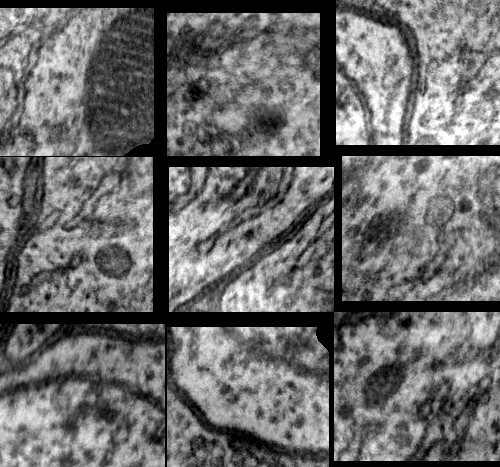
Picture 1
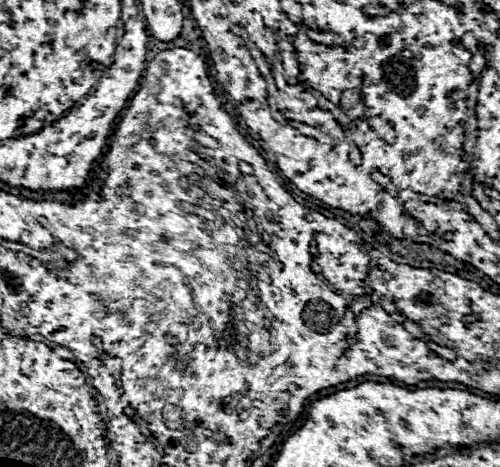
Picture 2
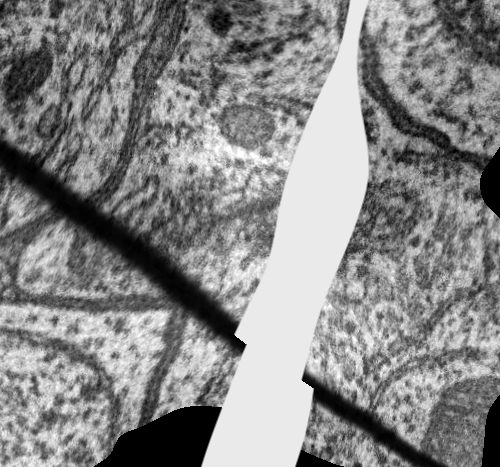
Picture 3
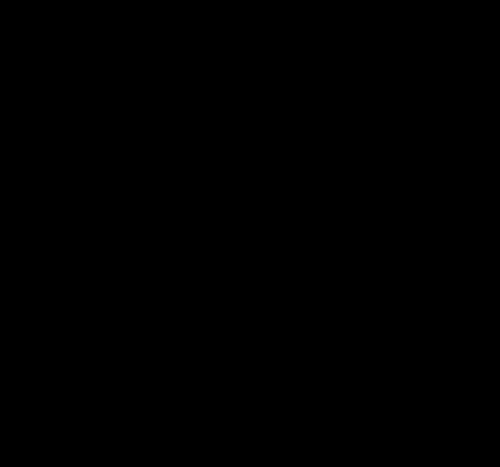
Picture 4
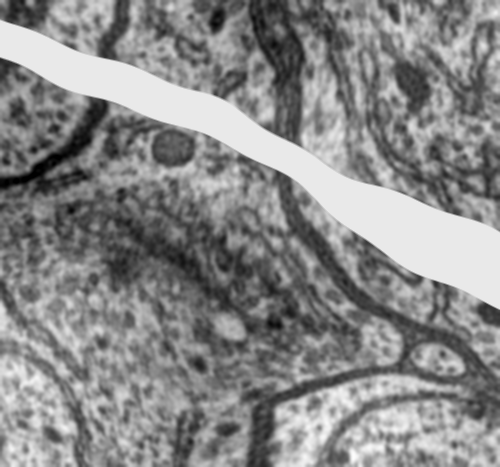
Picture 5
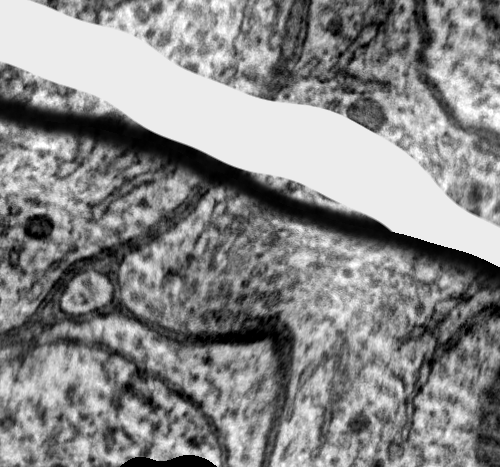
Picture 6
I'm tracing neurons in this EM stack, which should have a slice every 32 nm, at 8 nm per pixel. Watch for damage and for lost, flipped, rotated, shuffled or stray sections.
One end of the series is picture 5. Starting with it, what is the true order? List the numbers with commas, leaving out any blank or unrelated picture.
5, 3, 2, 6, 1

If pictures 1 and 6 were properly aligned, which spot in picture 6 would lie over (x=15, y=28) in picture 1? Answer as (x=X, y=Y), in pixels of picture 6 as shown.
(x=412, y=329)

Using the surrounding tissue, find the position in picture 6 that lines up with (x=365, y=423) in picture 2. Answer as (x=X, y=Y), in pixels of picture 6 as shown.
(x=475, y=72)

